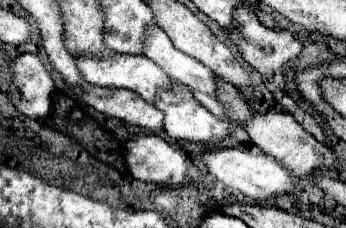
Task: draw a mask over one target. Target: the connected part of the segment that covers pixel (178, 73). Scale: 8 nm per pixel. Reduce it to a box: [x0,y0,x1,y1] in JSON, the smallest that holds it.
[143,29,215,95]

